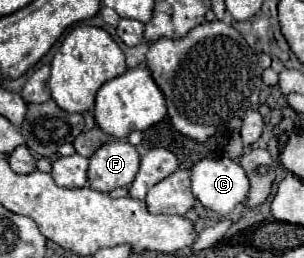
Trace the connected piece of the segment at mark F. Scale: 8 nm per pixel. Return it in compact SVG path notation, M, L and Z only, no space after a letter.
M108 141L92 157L88 167L88 185L110 193L116 187L128 187L140 167L140 153L128 141Z

